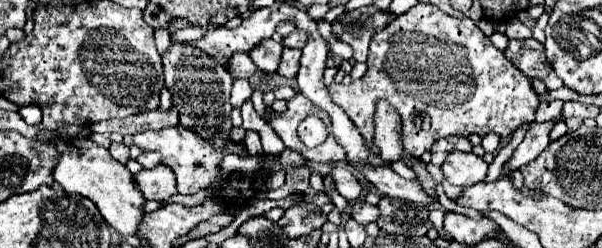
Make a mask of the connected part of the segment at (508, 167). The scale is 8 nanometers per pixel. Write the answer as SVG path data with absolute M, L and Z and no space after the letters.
M532 122L526 138L520 142L520 146L516 148L516 152L502 166L502 174L514 172L514 170L530 164L548 146L548 142L550 142L548 134L550 134L552 126L554 126L554 122L544 122L544 124Z

